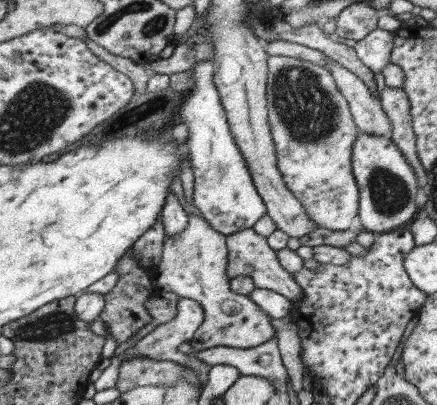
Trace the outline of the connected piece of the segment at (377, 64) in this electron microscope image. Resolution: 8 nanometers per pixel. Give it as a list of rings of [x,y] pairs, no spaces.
[[[376,28],[355,43],[353,50],[357,58],[373,73],[381,71],[389,62],[393,34],[391,31]]]

